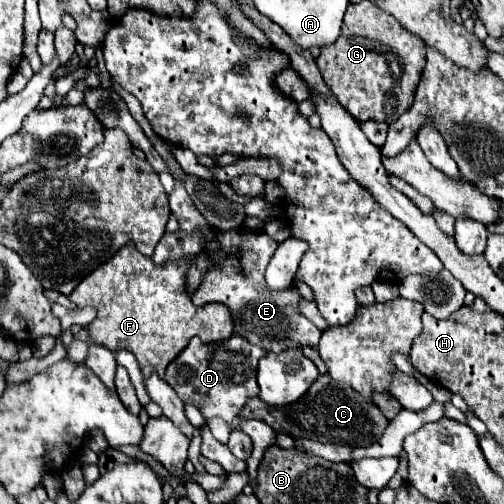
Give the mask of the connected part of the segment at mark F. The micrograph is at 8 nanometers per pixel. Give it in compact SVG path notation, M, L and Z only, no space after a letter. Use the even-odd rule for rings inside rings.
M126 243L110 261L82 279L70 293L70 299L78 307L92 305L98 309L98 317L88 325L92 341L110 351L132 351L144 377L148 377L154 367L166 369L168 363L186 349L194 335L204 343L216 343L230 339L234 333L230 311L226 311L222 303L208 303L206 307L194 307L194 303L190 303L186 275L194 261L196 255L190 255L186 259L154 265L154 261L142 255L134 243Z

